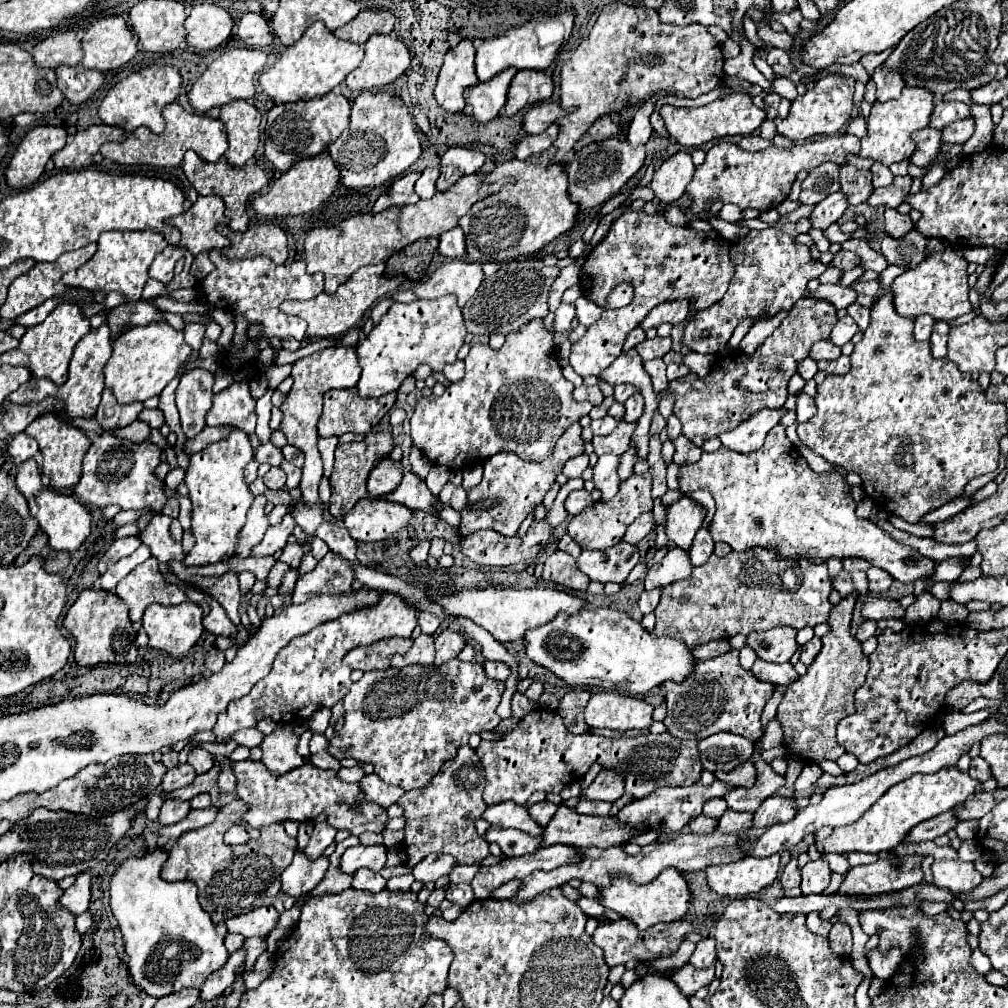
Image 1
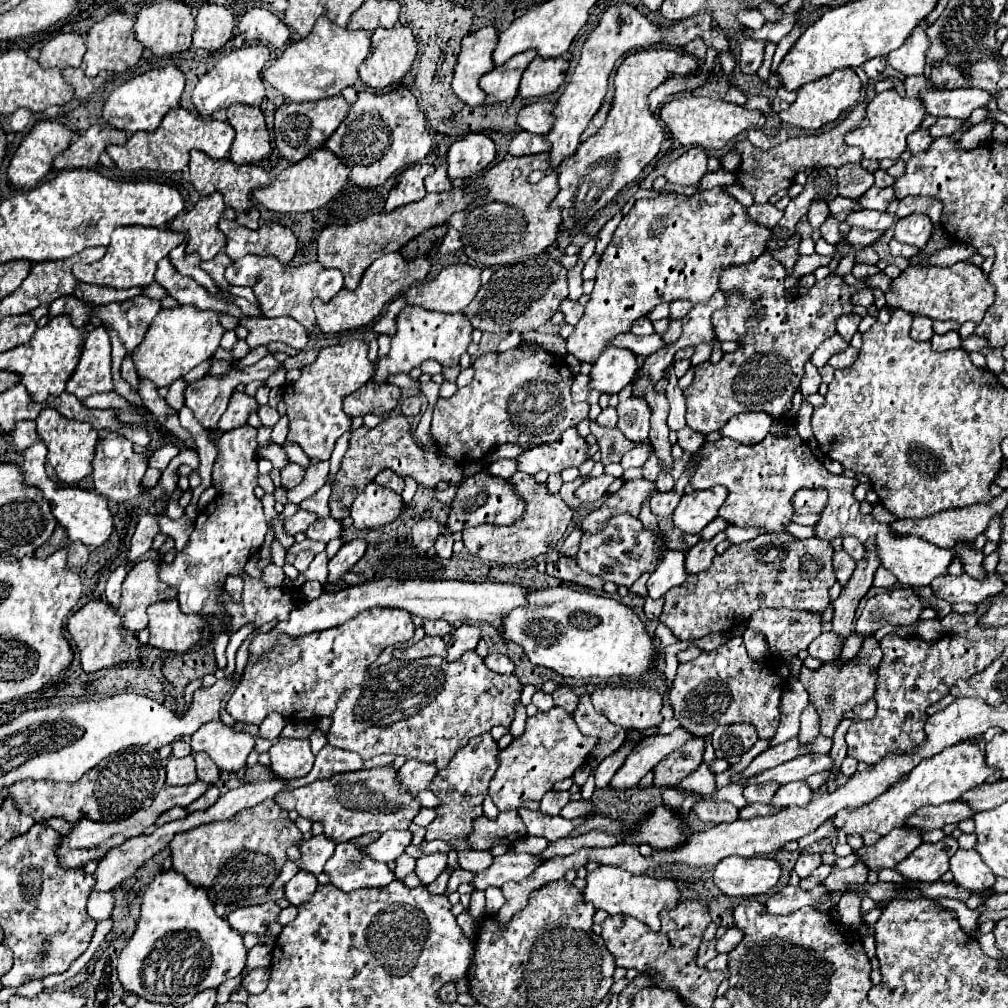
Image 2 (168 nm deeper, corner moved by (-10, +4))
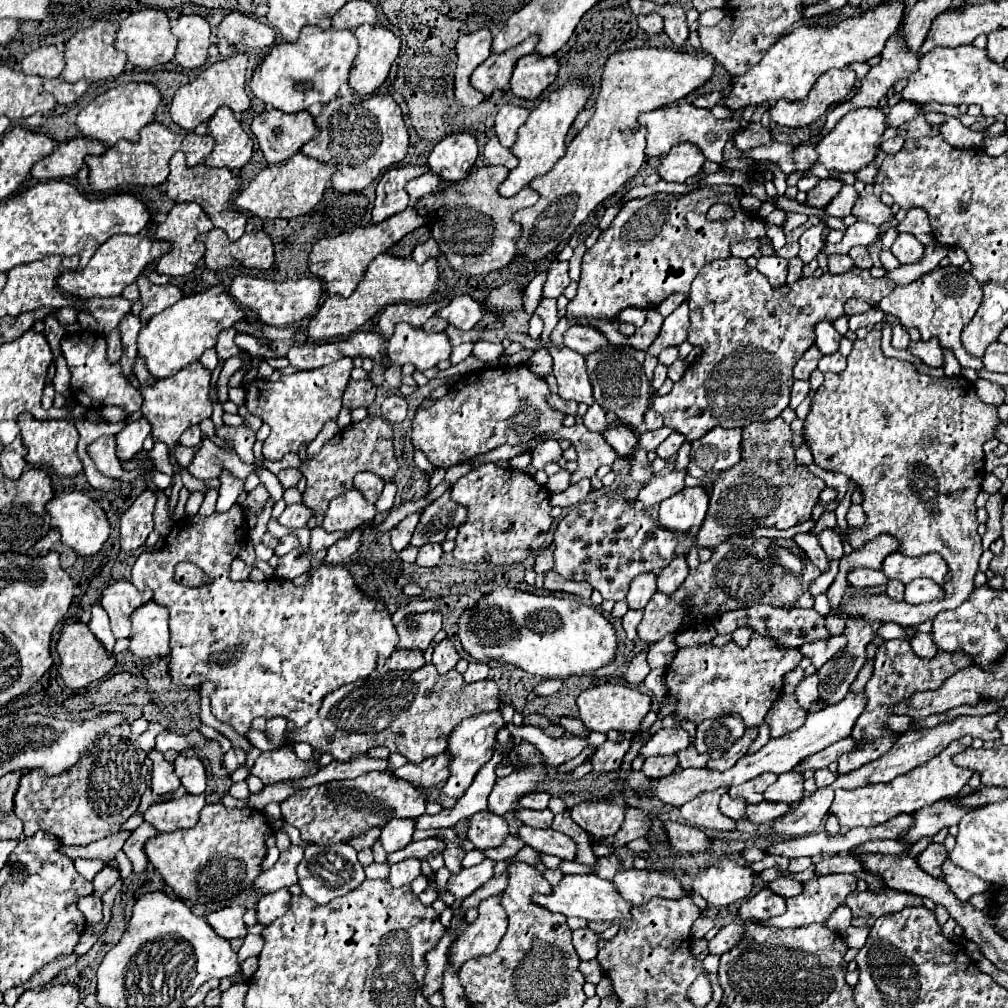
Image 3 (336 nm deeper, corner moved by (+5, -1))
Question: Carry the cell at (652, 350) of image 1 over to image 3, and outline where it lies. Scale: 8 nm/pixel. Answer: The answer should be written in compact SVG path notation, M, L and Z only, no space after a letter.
M572 325L566 333L564 333L564 345L582 353L582 355L590 355L594 351L598 351L600 347L606 347L608 341L606 337L596 331L594 327L584 327L584 325Z

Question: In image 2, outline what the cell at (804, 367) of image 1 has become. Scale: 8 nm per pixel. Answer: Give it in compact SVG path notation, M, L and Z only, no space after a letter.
M807 362L805 364L805 376L801 380L801 392L803 392L803 396L817 392L819 384L821 384L821 376L819 376L817 368L813 366L813 362Z

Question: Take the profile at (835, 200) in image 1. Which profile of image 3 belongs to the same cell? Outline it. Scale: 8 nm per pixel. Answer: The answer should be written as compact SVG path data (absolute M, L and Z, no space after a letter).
M821 220L819 225L806 229L804 235L800 237L800 241L798 241L798 243L800 243L798 259L800 259L804 265L810 263L810 261L818 255L818 251L822 249L822 245L824 245L824 241L822 241L822 232L824 227L825 222Z

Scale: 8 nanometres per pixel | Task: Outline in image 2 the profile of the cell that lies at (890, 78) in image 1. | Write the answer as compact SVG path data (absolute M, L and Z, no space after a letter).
M915 28L913 34L907 38L907 42L899 50L893 50L887 56L887 66L895 68L903 76L919 76L919 74L923 74L923 68L925 68L925 52L927 52L927 48L929 48L929 40L925 36L925 28Z

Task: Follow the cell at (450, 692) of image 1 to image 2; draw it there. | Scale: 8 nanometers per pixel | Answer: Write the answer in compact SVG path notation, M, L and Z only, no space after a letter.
M465 652L455 662L447 662L439 656L419 660L393 658L385 666L369 670L367 678L359 686L353 686L343 694L343 698L337 702L337 710L331 714L333 724L327 740L335 748L357 752L363 760L379 754L393 754L405 756L407 760L431 762L441 770L473 736L489 732L493 726L511 726L515 714L513 706L519 694L521 682L517 676L491 672L477 652Z

